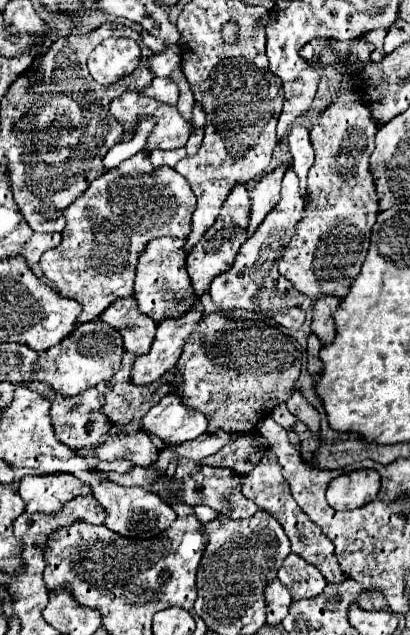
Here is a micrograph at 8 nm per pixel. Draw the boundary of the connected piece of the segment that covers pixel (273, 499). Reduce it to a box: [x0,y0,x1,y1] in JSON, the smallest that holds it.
[242,451,346,583]

